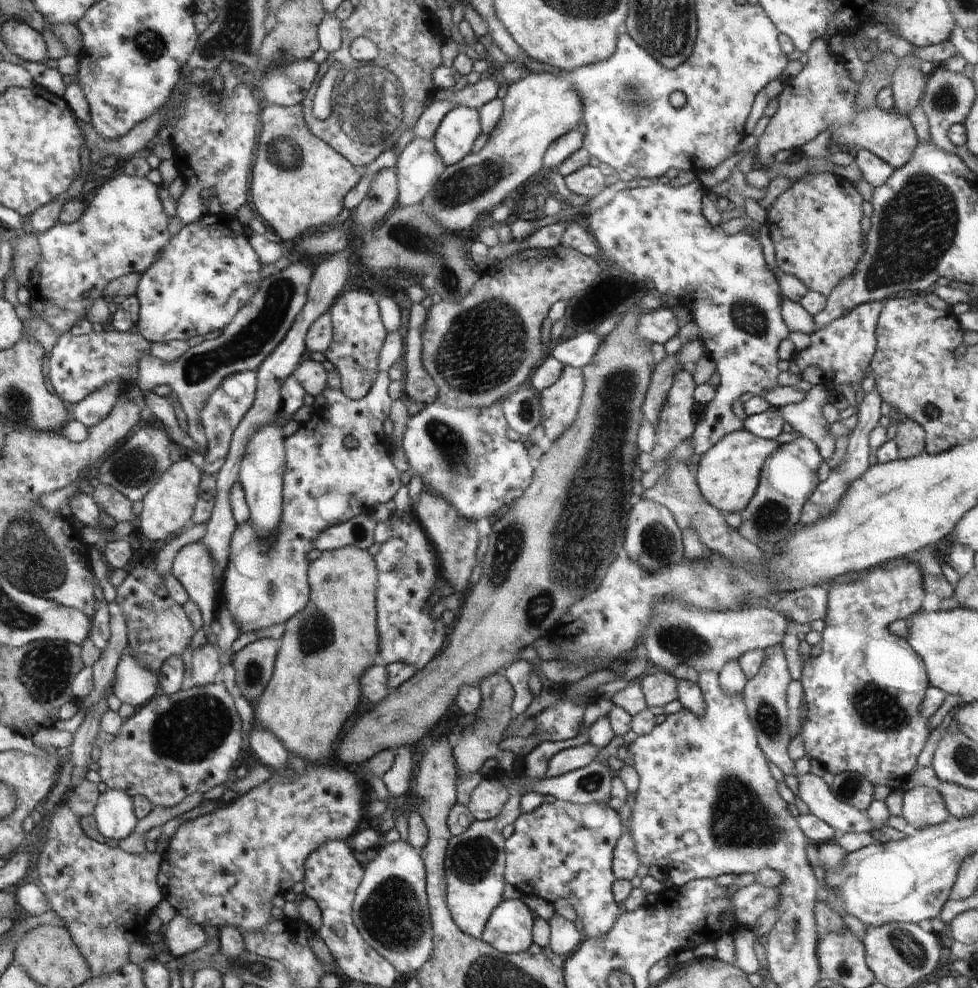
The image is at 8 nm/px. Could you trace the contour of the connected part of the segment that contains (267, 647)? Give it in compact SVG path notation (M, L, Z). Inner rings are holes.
M261 638L235 654L232 665L236 673L236 686L240 688L244 700L252 706L272 678L277 652L278 645L275 640Z

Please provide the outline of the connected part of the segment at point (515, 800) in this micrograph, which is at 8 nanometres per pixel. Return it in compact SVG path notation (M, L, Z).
M506 773L506 786L510 791L509 800L502 812L494 818L486 821L475 819L474 822L459 835L450 838L449 846L445 853L445 875L448 887L448 905L452 912L453 920L475 939L482 939L484 926L496 909L496 904L502 900L504 890L504 838L502 828L510 822L517 820L520 812L520 798L534 790L534 784L542 782L544 778L530 778L525 773L520 776Z

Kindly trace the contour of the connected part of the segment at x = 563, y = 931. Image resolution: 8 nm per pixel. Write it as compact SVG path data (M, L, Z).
M554 914L550 925L550 950L558 956L570 956L578 950L584 935L574 926L574 922L566 920L563 916Z

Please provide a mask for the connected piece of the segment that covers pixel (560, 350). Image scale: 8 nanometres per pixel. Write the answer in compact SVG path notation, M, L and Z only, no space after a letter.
M588 331L578 334L571 339L562 341L550 352L551 356L557 358L564 366L584 368L594 354L598 344L602 344L603 338L598 334Z

